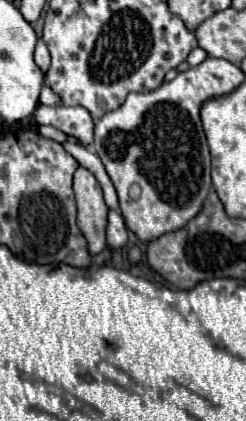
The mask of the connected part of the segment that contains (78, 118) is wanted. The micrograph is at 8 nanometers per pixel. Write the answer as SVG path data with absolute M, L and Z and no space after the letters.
M38 106L34 118L38 124L50 124L80 140L82 146L90 146L94 140L94 118L82 106Z

